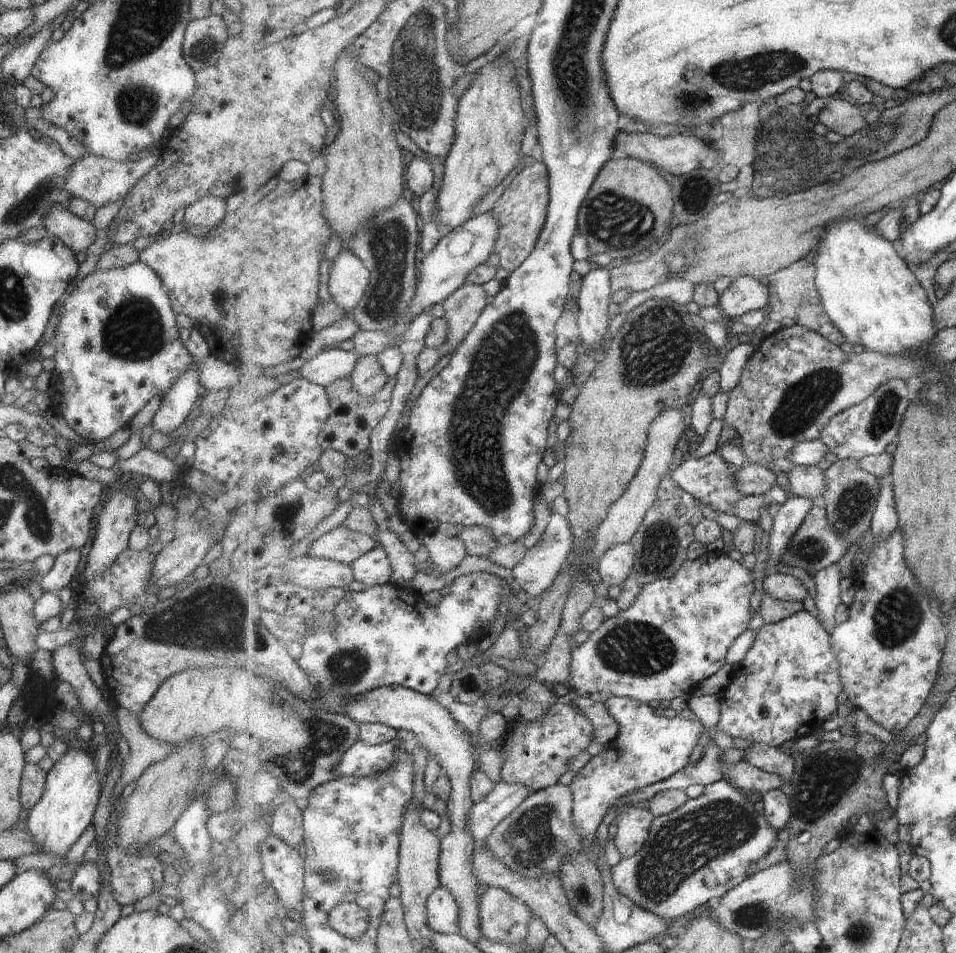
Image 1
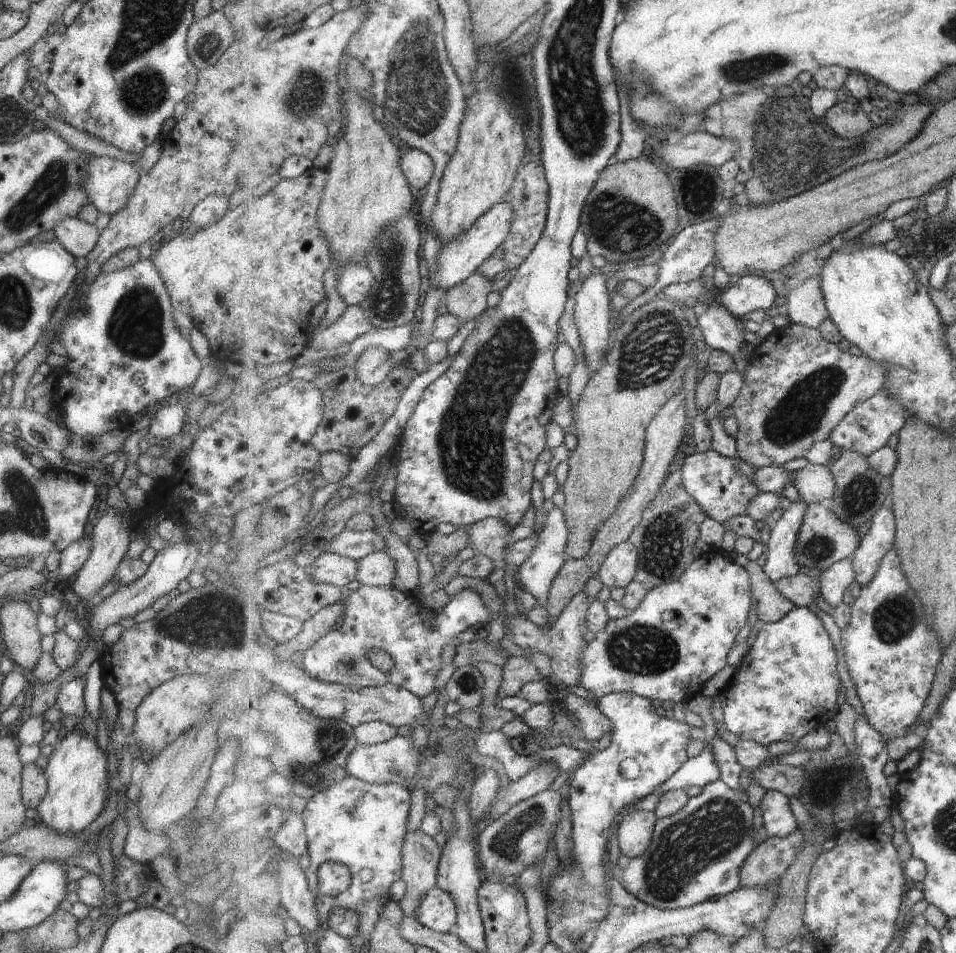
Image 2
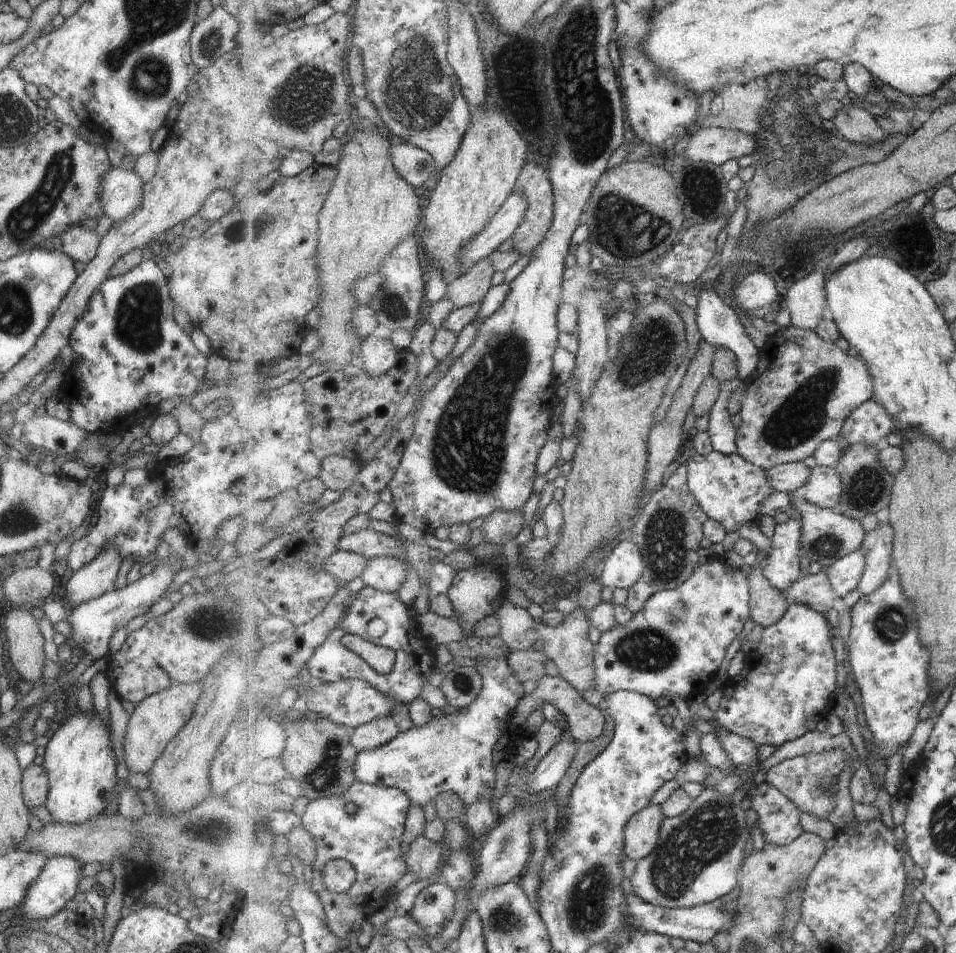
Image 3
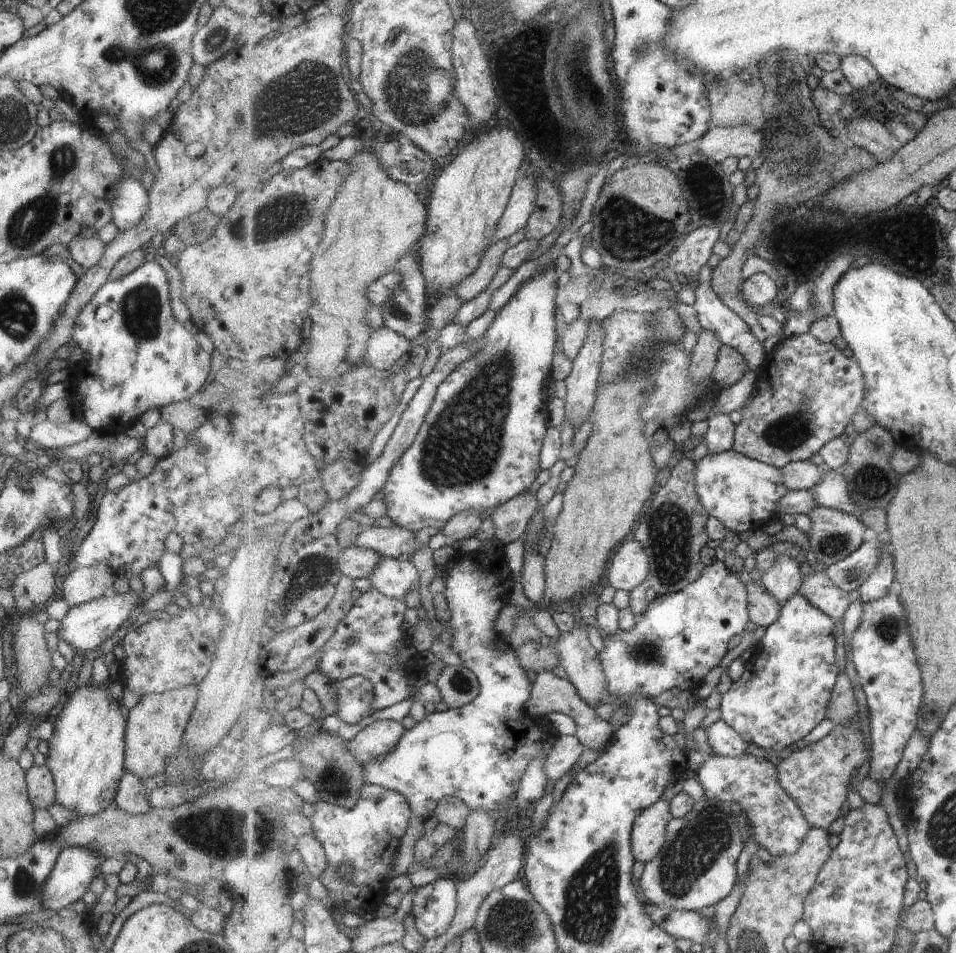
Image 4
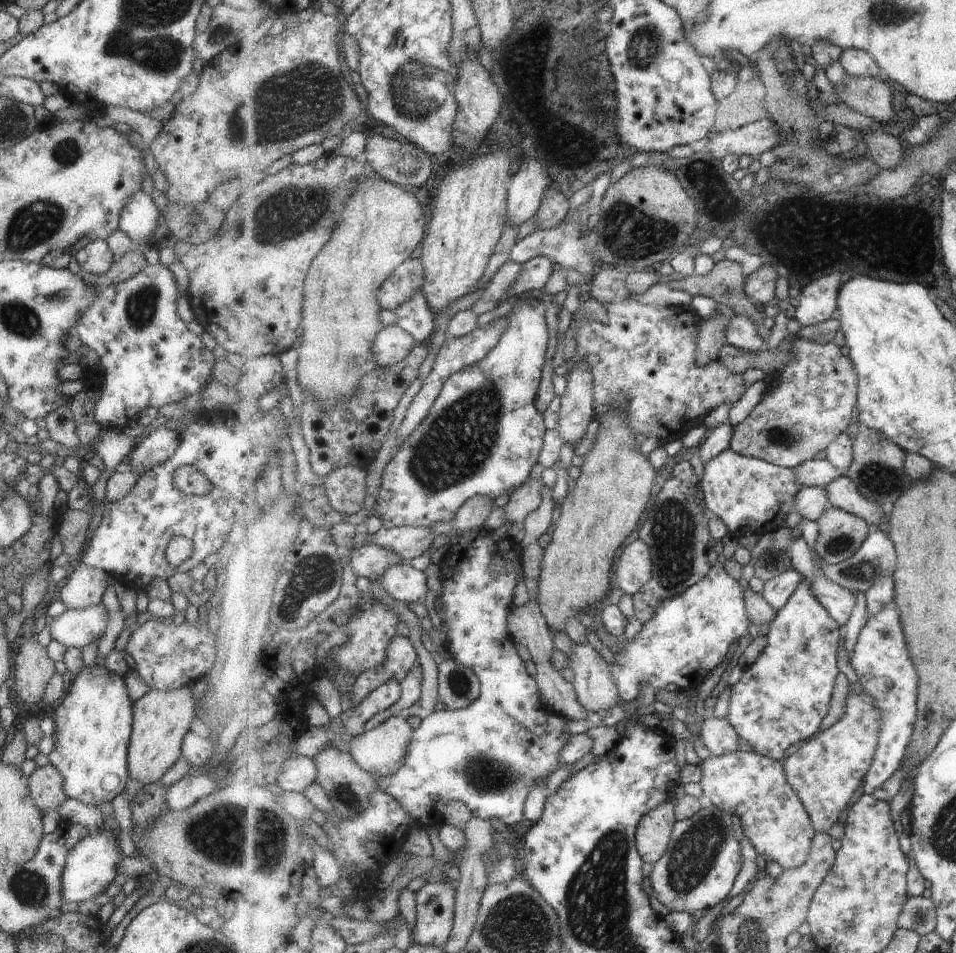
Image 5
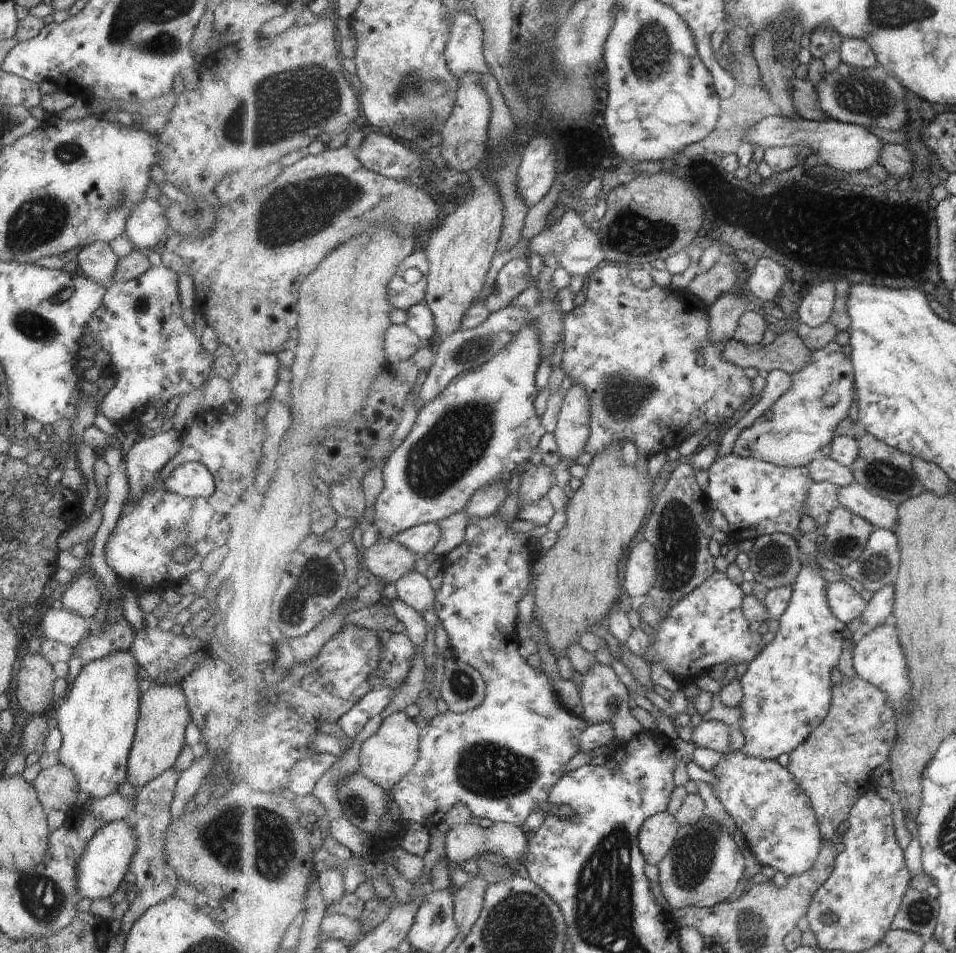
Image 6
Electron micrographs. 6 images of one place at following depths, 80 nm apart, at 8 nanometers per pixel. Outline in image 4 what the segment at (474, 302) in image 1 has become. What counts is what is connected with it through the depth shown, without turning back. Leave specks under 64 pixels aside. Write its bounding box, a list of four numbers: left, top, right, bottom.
[455,239,507,303]

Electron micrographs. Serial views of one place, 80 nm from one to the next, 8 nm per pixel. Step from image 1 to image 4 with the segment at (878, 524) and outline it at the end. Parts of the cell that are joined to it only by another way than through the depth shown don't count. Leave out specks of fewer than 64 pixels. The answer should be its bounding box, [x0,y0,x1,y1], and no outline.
[860,549,895,605]

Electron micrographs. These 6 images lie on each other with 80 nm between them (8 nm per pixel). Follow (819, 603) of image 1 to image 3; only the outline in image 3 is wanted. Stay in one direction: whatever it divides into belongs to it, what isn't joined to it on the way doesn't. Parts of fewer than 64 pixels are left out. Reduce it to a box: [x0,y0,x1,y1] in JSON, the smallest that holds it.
[825,548,866,597]

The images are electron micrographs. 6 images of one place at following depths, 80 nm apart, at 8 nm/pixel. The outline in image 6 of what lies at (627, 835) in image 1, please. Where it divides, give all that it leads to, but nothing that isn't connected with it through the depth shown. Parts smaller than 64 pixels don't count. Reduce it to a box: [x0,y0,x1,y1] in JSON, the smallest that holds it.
[639,809,680,865]

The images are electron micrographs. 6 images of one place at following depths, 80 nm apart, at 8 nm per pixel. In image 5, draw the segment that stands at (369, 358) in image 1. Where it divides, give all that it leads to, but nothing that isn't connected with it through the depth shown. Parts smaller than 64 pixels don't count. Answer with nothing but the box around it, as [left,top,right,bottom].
[374,325,417,367]

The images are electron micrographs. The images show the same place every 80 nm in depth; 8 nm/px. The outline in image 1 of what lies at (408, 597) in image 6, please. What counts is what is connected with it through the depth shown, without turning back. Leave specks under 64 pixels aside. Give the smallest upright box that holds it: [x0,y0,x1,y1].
[351,548,393,587]

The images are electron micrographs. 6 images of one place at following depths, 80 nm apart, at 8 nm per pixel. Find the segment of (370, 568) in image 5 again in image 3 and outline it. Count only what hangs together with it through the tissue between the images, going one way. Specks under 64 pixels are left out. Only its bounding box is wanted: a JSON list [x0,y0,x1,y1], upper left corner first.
[326,551,370,585]

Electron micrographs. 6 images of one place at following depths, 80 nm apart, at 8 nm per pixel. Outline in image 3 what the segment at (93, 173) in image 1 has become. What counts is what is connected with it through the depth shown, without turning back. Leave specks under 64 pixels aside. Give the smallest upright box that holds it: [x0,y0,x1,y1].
[102,168,142,221]

